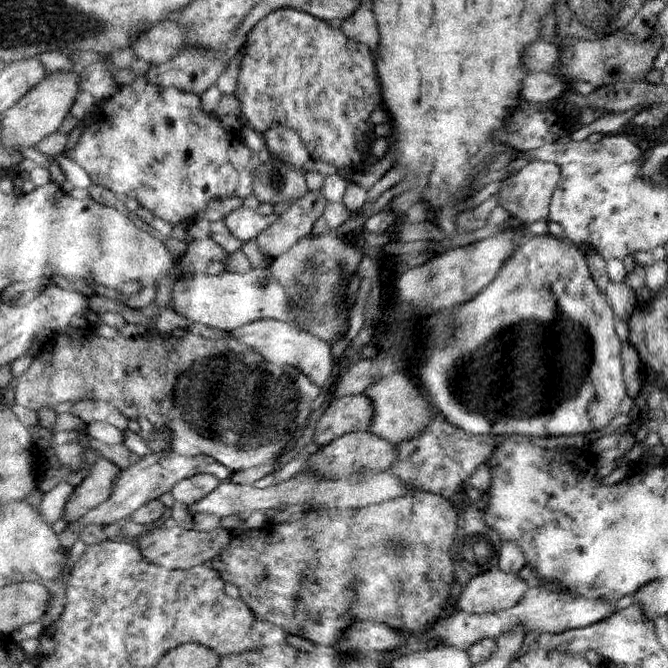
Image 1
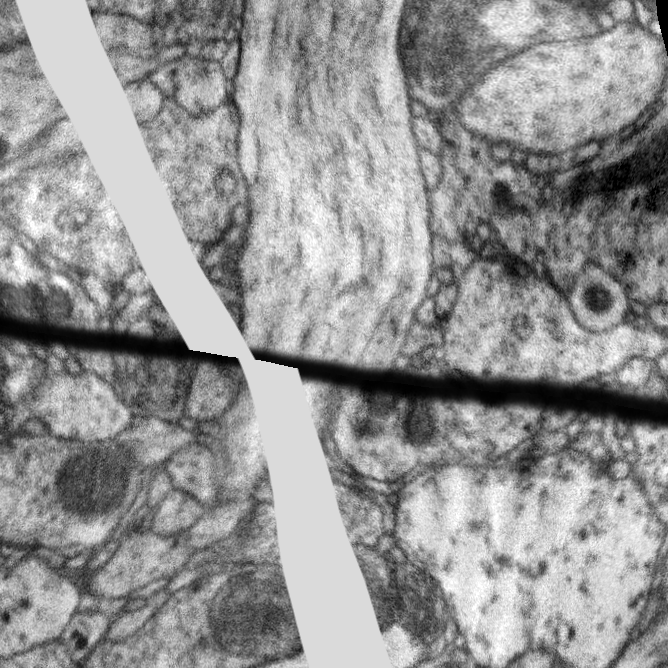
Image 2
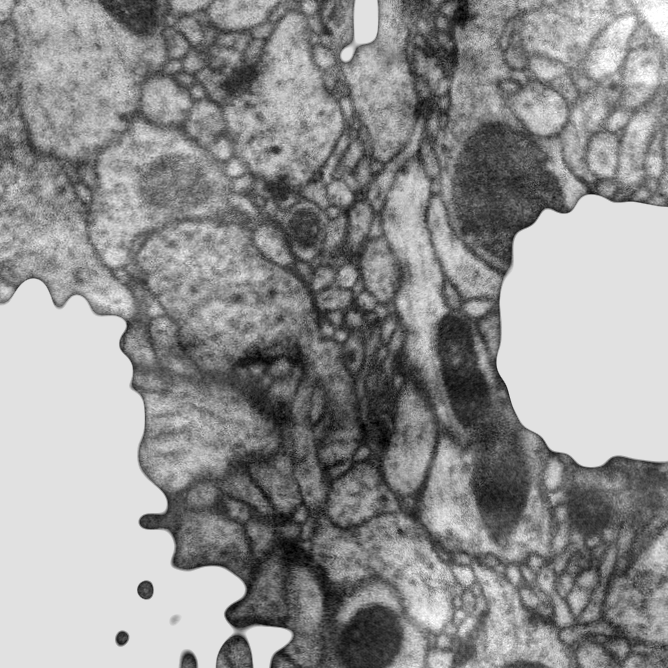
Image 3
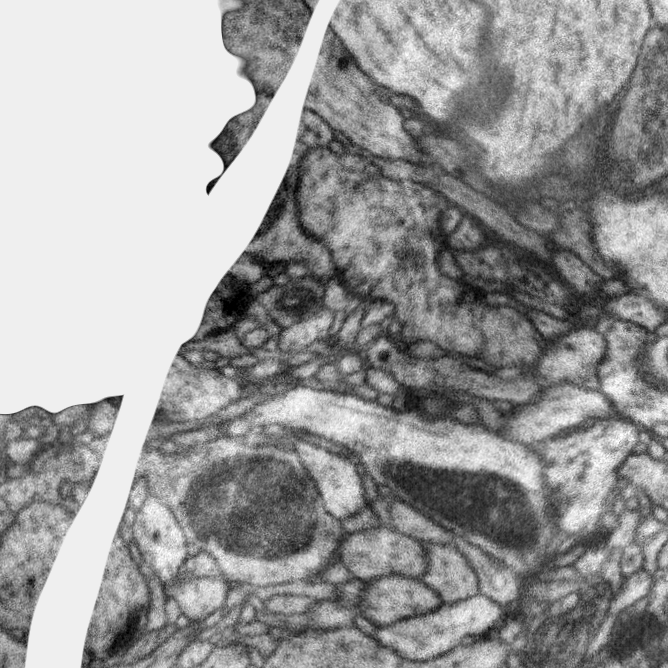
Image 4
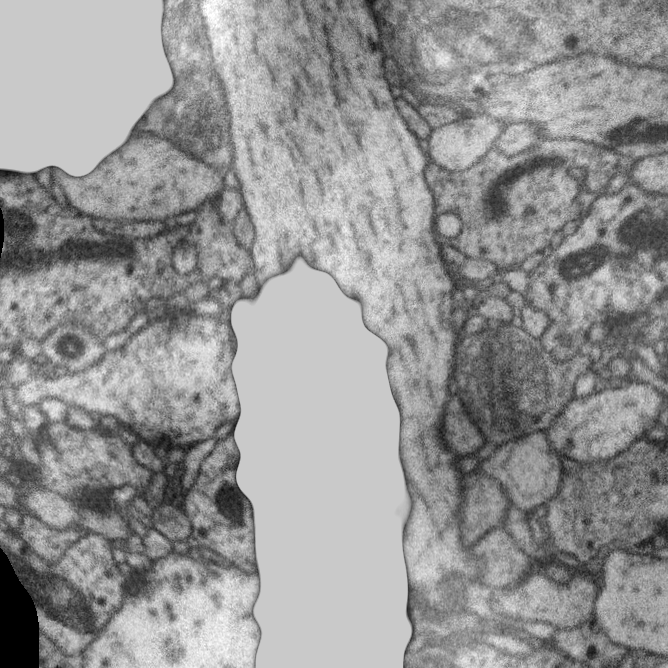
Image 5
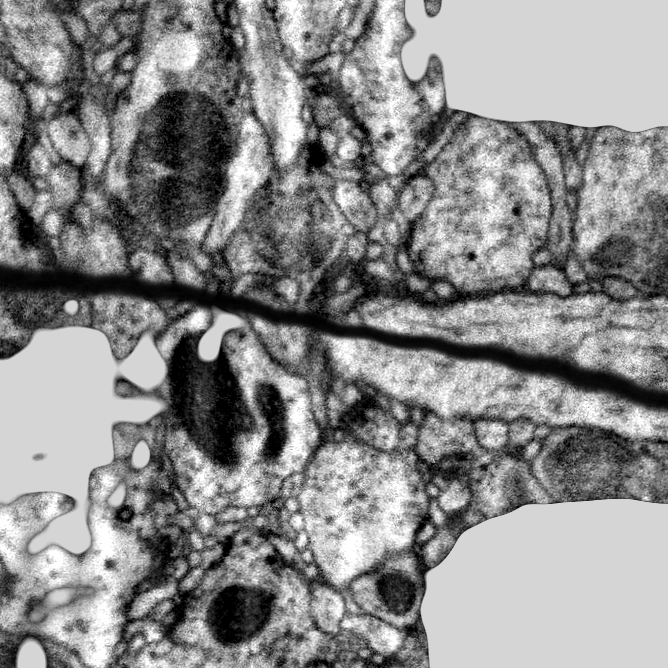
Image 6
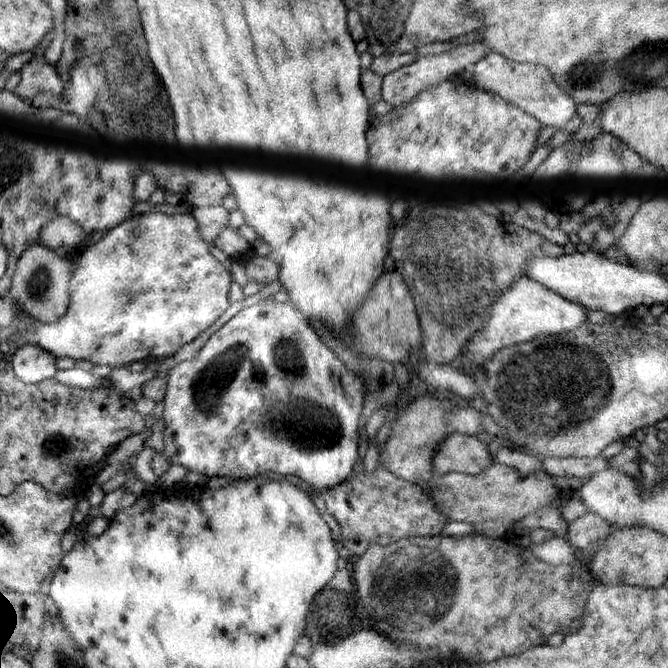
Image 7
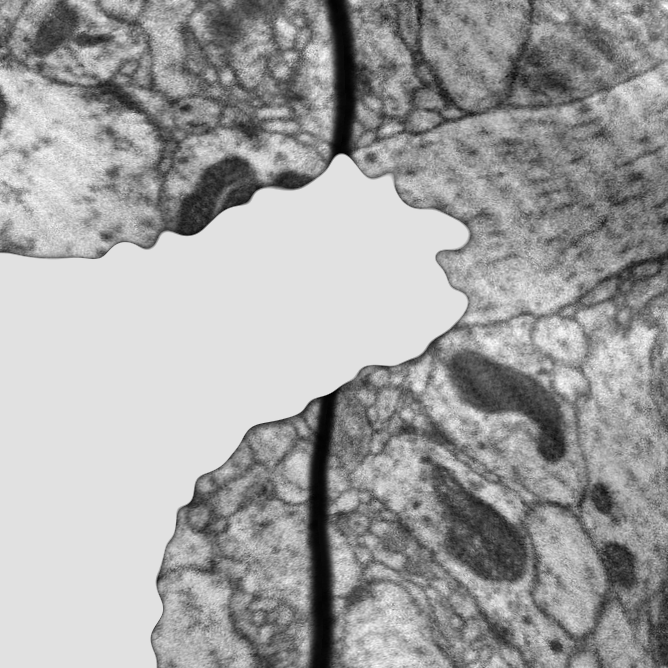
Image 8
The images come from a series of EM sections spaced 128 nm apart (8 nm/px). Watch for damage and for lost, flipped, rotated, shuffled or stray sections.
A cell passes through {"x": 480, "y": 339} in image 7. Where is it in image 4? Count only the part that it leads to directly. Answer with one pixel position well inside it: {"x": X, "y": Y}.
{"x": 340, "y": 489}

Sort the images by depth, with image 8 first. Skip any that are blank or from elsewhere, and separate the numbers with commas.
8, 5, 2, 7, 6, 1, 3, 4

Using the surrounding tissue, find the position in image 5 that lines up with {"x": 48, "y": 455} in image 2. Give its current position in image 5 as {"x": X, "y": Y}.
{"x": 623, "y": 464}

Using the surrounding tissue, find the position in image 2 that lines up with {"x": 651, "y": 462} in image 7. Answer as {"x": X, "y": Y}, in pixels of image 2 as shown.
{"x": 17, "y": 582}

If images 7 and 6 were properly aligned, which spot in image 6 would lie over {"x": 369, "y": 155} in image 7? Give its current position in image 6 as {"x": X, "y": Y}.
{"x": 497, "y": 280}

